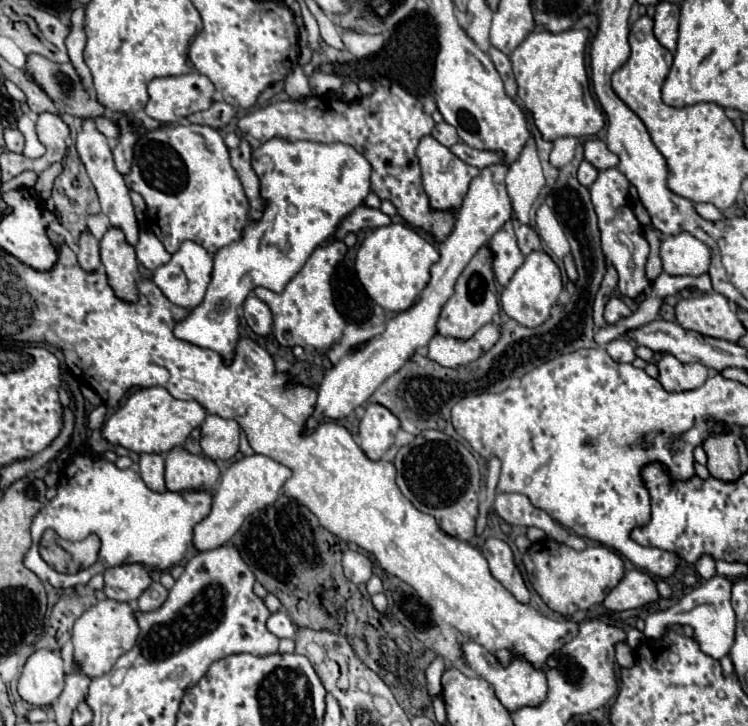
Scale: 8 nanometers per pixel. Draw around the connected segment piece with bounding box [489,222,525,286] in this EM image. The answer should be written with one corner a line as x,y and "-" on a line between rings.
507,222
489,242
489,248
493,252
493,272
497,276
497,282
505,286
515,270
523,264
523,254
517,246
517,238
513,234
513,224

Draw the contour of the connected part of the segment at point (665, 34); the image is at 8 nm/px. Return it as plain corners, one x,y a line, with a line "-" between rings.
659,2
655,12
655,38
671,52
677,48
677,28
679,28
679,6
671,2

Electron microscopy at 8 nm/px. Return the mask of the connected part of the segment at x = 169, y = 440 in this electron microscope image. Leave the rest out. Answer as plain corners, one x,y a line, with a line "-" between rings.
153,386
153,388
143,388
131,394
125,406
121,406
113,416
105,420
101,428
101,436
109,444
123,446
131,452
141,454
139,472
141,472
143,482
153,492
165,492
167,490
165,488
165,460
161,454
171,452
171,448
181,446
191,434
191,430
197,428
205,416
207,416
207,410
199,402
175,400
165,388

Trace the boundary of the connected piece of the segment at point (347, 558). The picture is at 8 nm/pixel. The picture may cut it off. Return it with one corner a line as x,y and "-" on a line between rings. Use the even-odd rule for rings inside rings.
347,550
343,554
343,570
345,570
345,576
355,582
355,584
365,584
369,578
371,578
371,570
373,570
373,564
371,560
361,554
361,552
353,552
353,550

